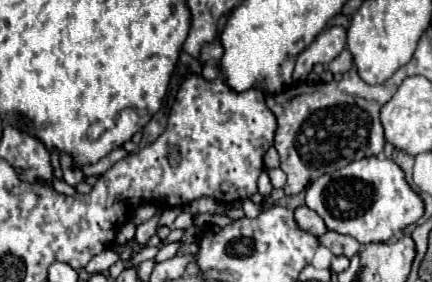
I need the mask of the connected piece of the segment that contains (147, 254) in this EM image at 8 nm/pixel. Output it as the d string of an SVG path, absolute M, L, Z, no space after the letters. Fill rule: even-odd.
M156 246L156 248L142 248L136 256L132 256L128 262L130 264L140 264L140 262L144 262L144 260L152 260L156 254L158 254L158 250L160 250L160 246Z

